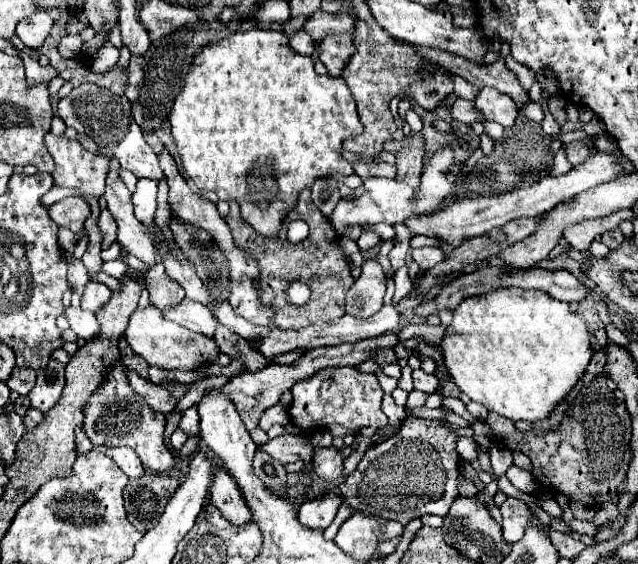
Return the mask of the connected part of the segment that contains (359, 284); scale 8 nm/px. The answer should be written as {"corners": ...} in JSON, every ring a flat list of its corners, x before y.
{"corners":[[370,256,362,264,360,278,352,284,346,294,346,314,368,318,382,308,382,298,386,292,386,276,378,262,378,256]]}

